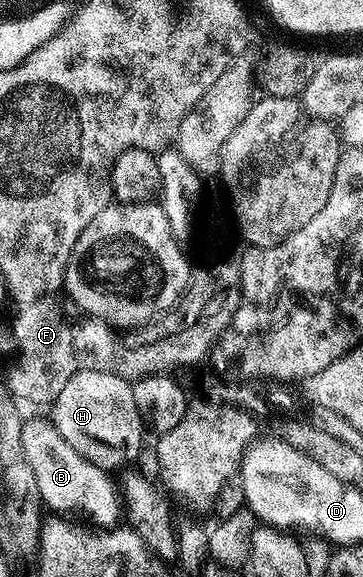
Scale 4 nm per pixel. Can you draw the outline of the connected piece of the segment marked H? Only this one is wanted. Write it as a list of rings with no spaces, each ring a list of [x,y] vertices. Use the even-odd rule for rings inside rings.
[[[77,372],[50,407],[49,417],[55,430],[61,432],[85,460],[108,472],[129,465],[143,446],[145,427],[133,400],[133,385],[109,372]]]

